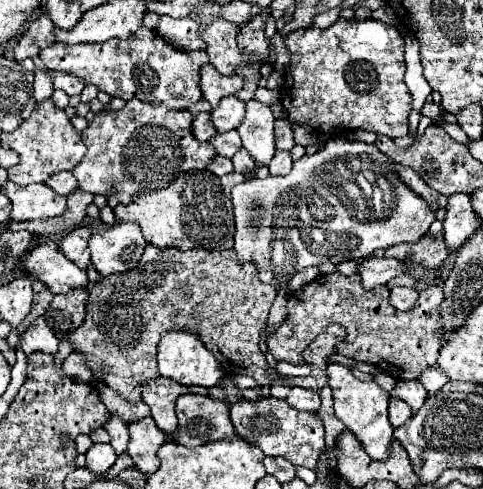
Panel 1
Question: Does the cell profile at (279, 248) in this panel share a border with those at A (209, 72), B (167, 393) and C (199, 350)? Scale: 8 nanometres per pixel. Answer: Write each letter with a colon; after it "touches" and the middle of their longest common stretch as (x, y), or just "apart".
A: apart
B: apart
C: apart

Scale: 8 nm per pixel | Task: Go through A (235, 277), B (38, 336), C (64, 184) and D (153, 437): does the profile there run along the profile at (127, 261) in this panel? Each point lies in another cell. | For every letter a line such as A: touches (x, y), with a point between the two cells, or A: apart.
A: touches (130, 268)
B: apart
C: apart
D: apart

